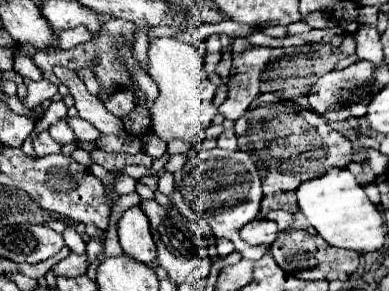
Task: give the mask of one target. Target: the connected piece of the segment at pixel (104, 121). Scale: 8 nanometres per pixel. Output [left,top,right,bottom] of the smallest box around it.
[55,66,125,134]

